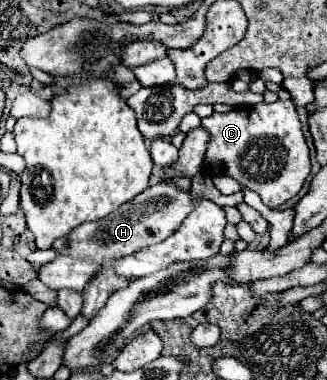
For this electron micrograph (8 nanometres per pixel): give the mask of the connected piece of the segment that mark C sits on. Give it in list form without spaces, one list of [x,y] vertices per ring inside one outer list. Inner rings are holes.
[[[276,100],[272,104],[260,102],[256,106],[234,108],[232,112],[214,112],[208,118],[202,118],[202,128],[208,130],[210,140],[204,156],[204,166],[222,166],[222,170],[234,178],[242,188],[260,194],[262,202],[270,208],[280,208],[288,200],[292,200],[300,188],[304,186],[310,174],[310,154],[302,134],[302,124],[296,114],[296,106],[292,100]]]

